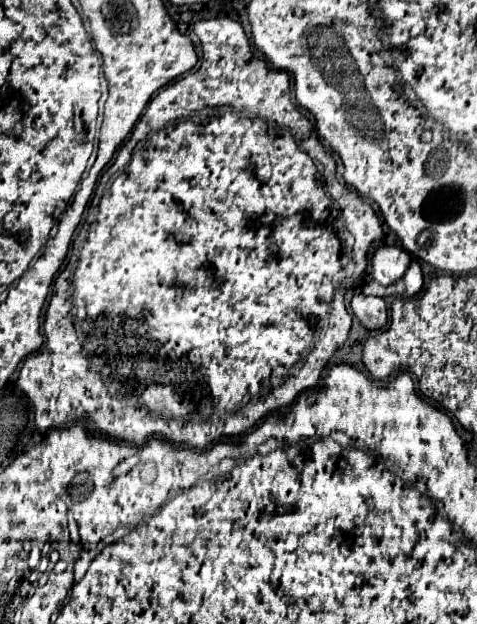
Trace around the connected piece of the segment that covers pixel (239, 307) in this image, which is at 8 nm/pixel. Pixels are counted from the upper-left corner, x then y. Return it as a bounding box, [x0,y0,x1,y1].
[18,17,382,449]

